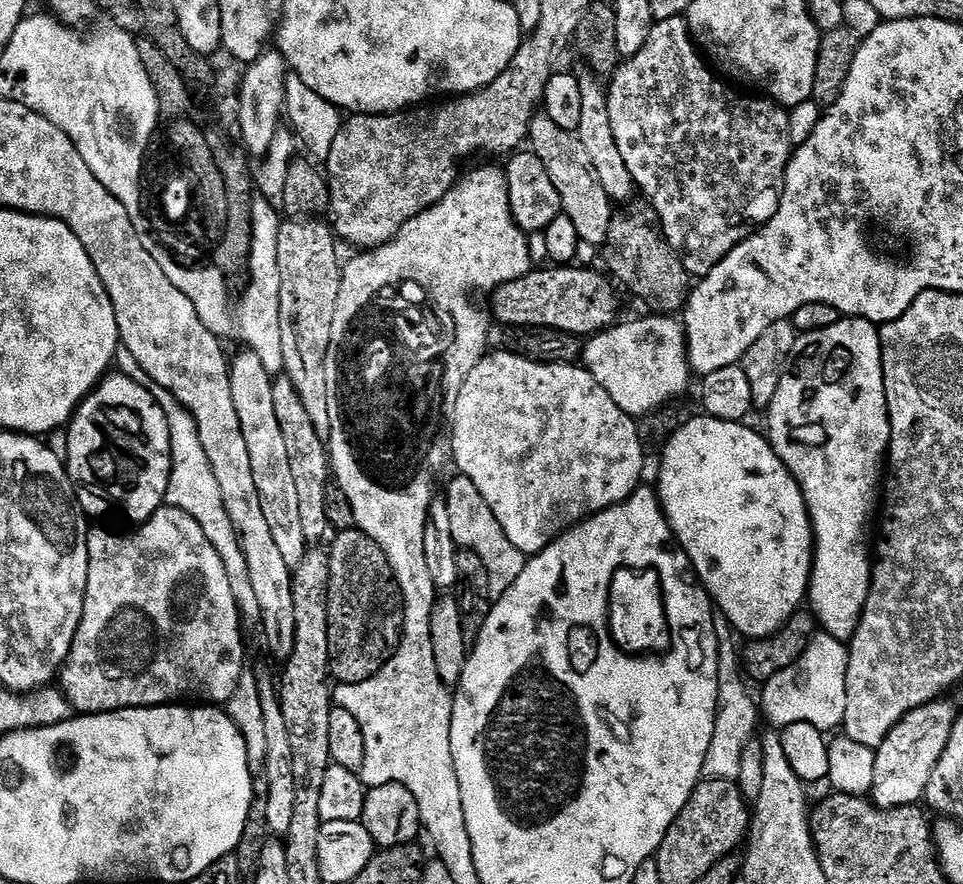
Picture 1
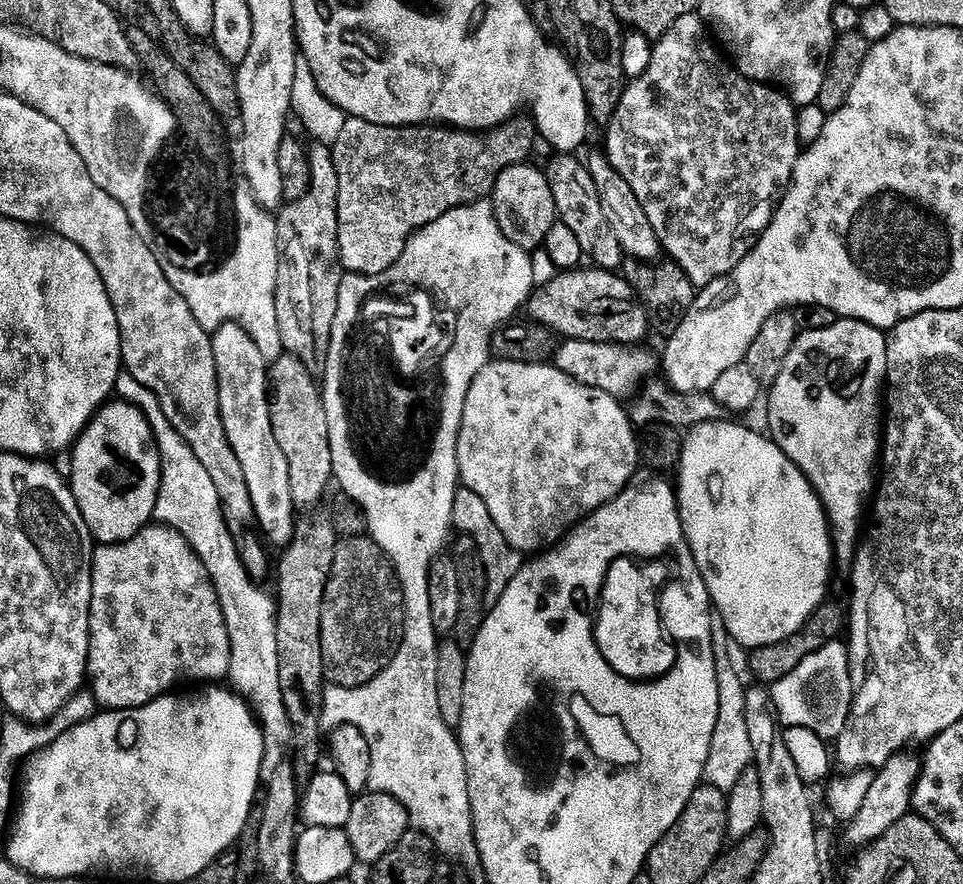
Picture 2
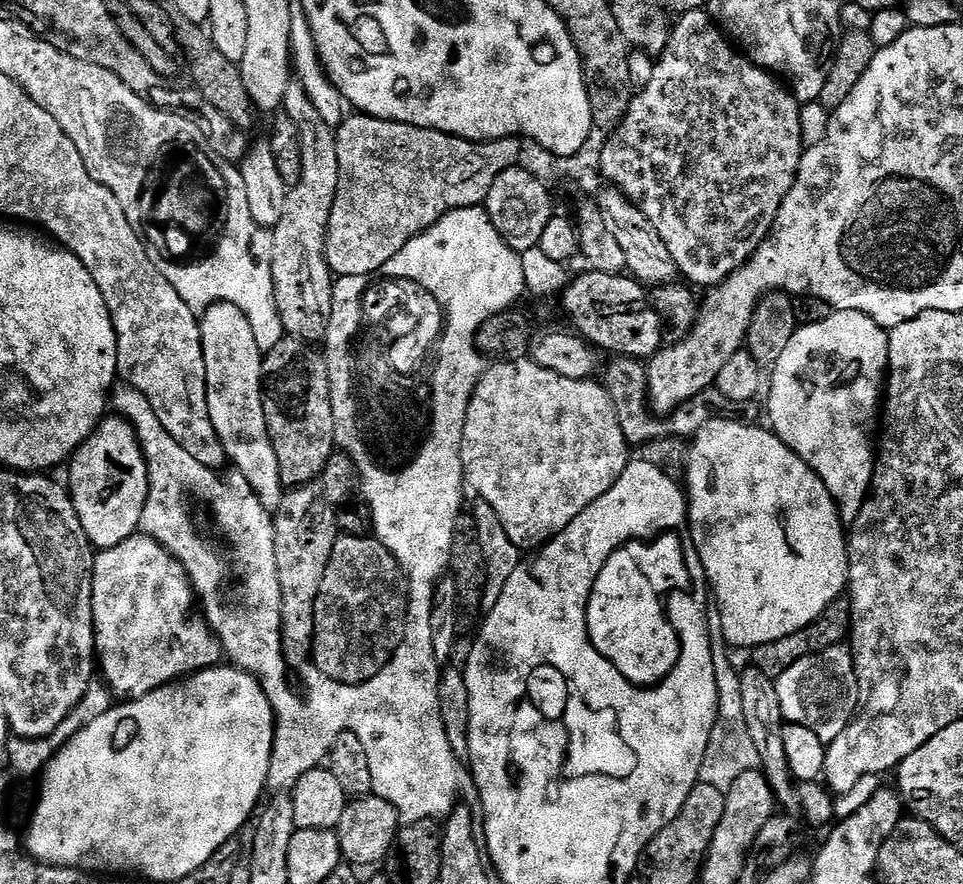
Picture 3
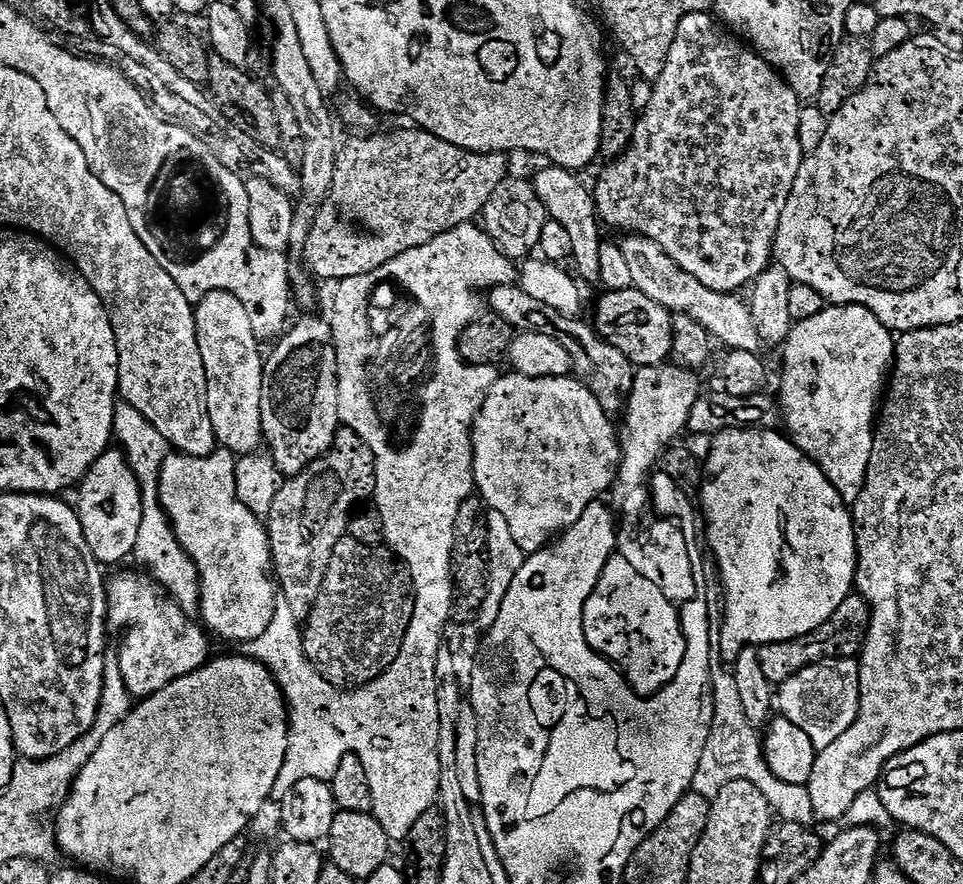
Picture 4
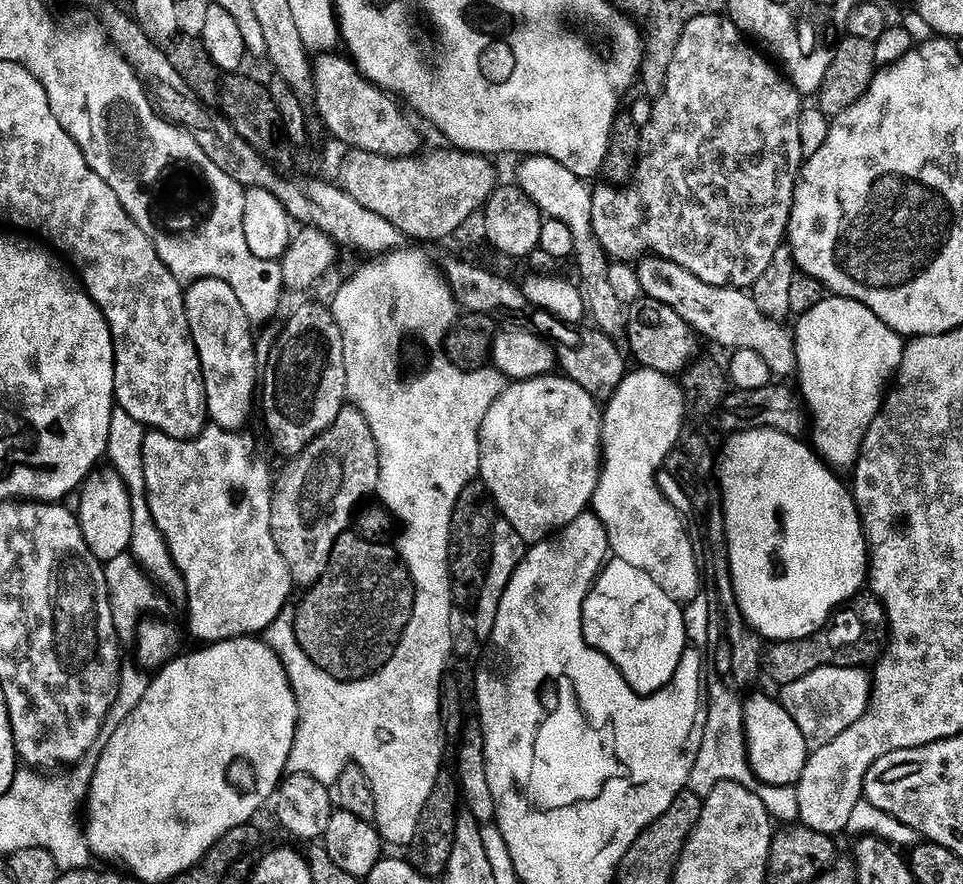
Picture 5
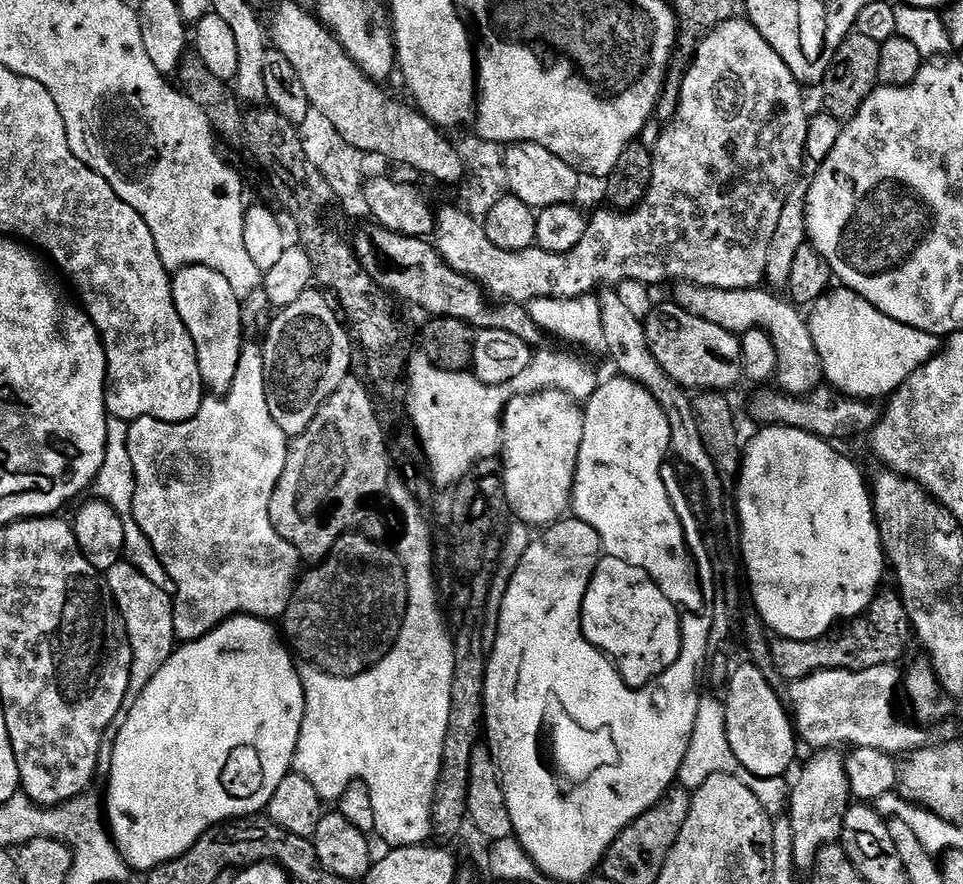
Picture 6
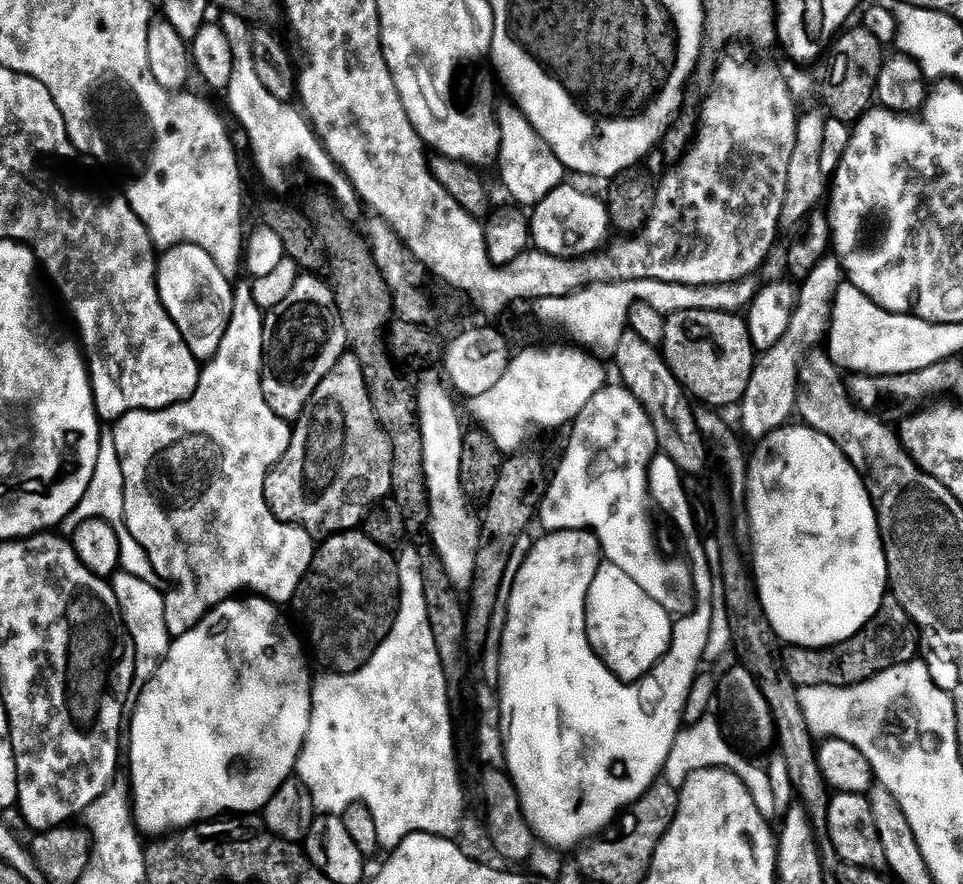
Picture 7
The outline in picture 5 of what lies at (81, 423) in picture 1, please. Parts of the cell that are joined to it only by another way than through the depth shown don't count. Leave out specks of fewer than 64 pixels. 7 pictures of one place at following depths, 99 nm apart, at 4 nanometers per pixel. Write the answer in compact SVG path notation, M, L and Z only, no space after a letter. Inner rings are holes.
M115 470L100 471L93 471L79 489L78 519L90 554L94 554L96 560L107 562L131 549L132 503L128 497L128 488L124 485L124 479Z

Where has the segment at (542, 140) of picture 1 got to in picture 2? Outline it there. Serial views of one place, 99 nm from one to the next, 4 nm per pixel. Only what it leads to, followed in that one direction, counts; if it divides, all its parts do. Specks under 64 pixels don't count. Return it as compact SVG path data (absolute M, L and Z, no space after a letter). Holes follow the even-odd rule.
M558 154L555 157L546 172L552 181L552 193L555 196L559 221L570 227L585 257L593 265L603 271L617 271L624 257L624 251L609 223L606 222L605 211L602 210L601 198L597 192L591 169L576 159L575 155Z

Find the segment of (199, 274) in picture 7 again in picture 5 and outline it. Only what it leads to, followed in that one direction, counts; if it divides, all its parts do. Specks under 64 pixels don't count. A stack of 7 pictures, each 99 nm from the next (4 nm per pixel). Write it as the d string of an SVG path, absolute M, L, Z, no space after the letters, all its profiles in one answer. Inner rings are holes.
M192 280L184 292L184 313L198 350L211 423L229 430L243 429L252 402L250 396L258 388L258 364L256 368L256 352L252 349L253 321L242 310L238 294L221 280Z

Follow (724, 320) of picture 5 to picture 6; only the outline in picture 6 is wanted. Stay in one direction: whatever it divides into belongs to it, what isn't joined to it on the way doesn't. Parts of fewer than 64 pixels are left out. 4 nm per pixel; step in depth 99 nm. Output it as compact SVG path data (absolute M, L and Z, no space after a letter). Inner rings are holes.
M679 283L673 299L680 308L688 313L698 314L707 321L714 322L724 329L737 334L750 330L764 329L777 348L776 374L781 376L817 376L823 375L821 356L810 334L805 315L789 301L782 301L771 291L764 288L739 288L726 291L721 288L702 287L699 284Z

